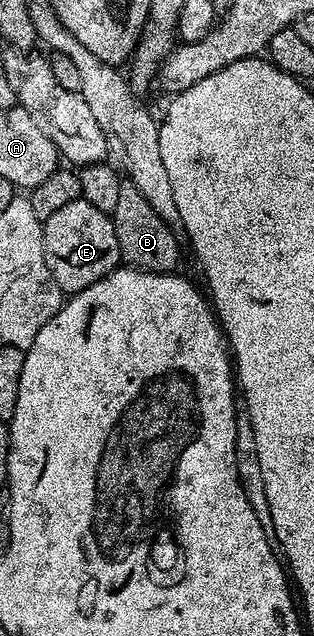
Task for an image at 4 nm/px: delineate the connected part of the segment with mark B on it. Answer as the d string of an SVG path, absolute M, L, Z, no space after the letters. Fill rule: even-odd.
M132 184L122 185L111 217L115 236L119 236L124 265L152 274L172 274L178 269L177 261L181 258L181 250L177 247L178 235L159 216L155 216L155 208L143 200L143 192L139 192Z

